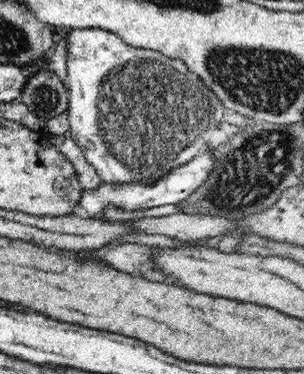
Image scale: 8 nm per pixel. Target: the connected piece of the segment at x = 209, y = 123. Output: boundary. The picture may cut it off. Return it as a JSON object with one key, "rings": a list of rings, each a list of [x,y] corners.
{"rings":[[[69,28],[66,68],[68,69],[68,120],[73,143],[92,165],[102,183],[123,185],[136,181],[151,185],[175,167],[204,151],[211,135],[227,112],[219,96],[211,91],[187,64],[161,52],[136,48],[110,31]]]}

